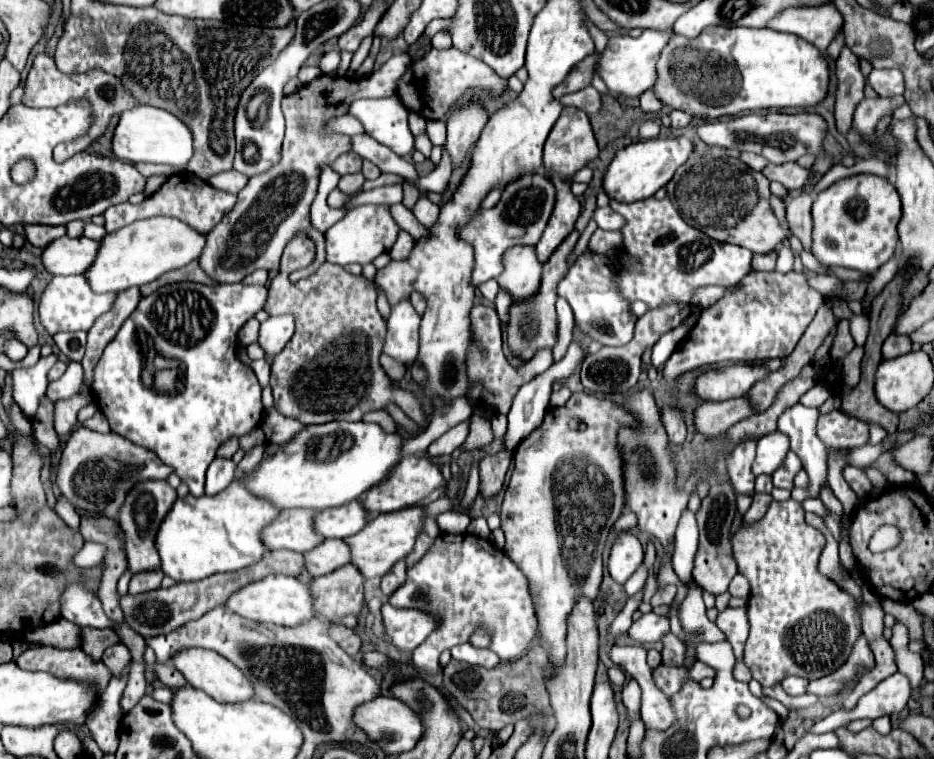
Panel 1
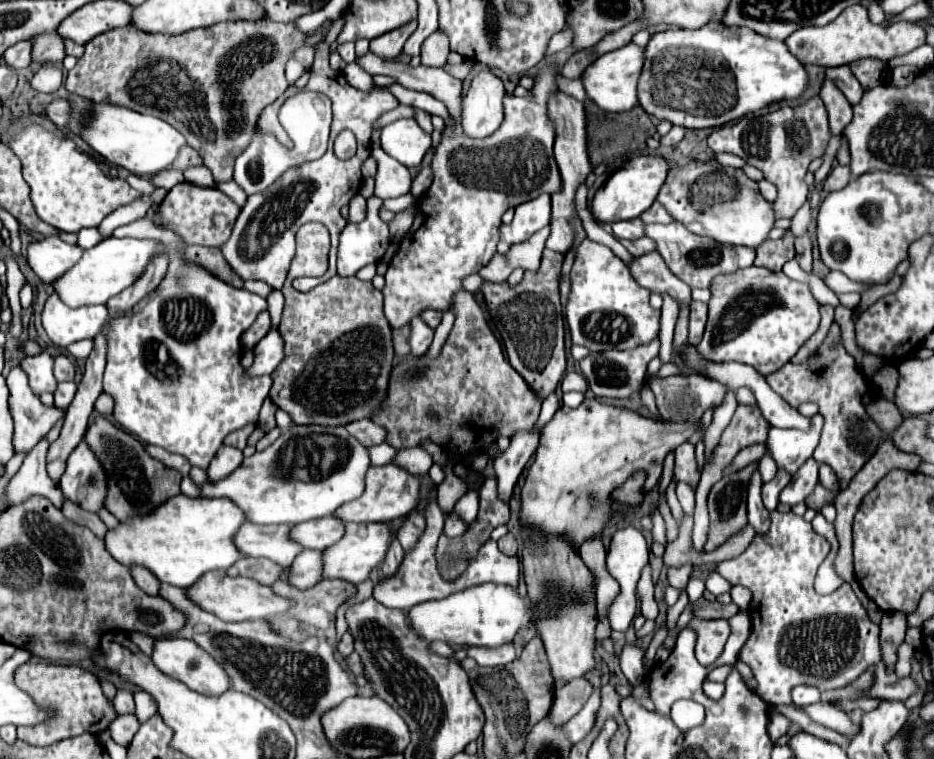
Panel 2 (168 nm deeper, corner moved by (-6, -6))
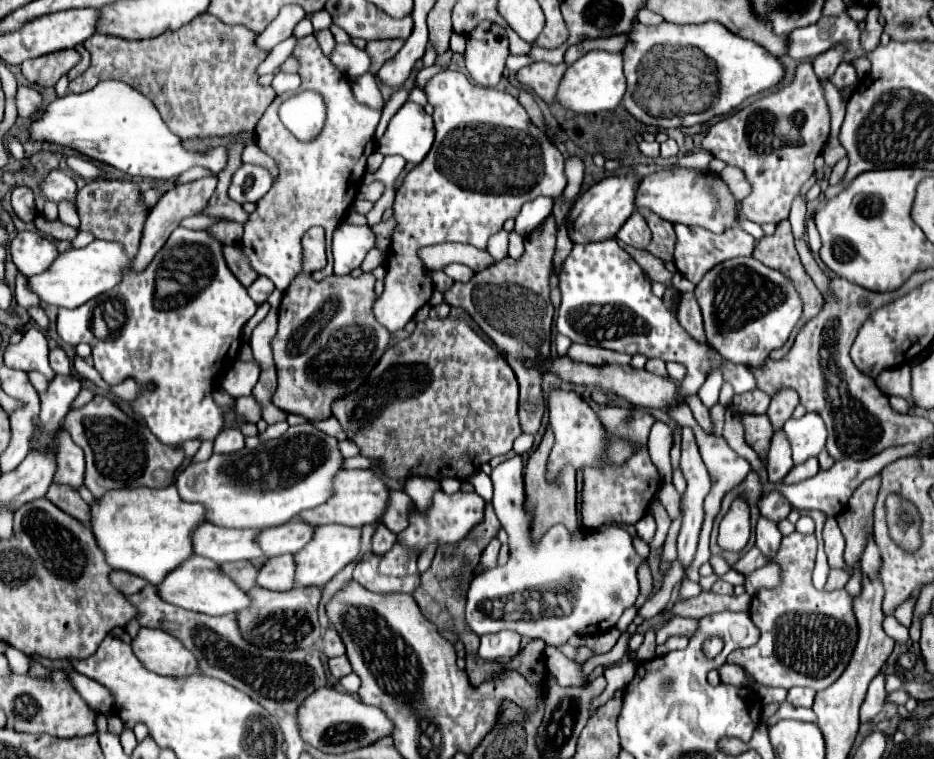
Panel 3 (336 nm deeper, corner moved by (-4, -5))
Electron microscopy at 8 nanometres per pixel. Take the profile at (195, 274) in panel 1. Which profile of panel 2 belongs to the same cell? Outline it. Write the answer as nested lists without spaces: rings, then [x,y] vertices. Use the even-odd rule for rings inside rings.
[[[188,246],[186,248],[186,258],[188,262],[196,262],[198,266],[202,266],[204,270],[208,270],[212,276],[220,278],[222,282],[234,286],[234,288],[242,288],[242,280],[232,272],[230,266],[226,266],[226,260],[220,252],[220,248],[206,248],[206,246]]]

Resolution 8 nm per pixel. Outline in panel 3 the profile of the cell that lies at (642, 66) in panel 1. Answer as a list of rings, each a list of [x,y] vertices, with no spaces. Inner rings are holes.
[[[590,51],[566,69],[564,77],[560,79],[560,91],[556,101],[574,113],[612,111],[620,105],[624,89],[626,89],[626,79],[622,73],[622,55],[606,51]]]

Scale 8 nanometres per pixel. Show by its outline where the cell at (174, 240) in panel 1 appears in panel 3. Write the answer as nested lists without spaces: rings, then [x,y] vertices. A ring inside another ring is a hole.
[[[92,241],[84,249],[68,249],[64,253],[58,253],[48,271],[28,277],[28,289],[48,305],[74,309],[112,289],[122,279],[122,269],[128,265],[130,261],[120,243]]]

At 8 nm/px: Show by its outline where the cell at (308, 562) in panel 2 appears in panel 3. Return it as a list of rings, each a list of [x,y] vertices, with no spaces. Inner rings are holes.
[[[280,555],[266,559],[256,577],[256,585],[270,589],[270,591],[288,591],[292,589],[292,579],[294,579],[294,561],[292,555]]]

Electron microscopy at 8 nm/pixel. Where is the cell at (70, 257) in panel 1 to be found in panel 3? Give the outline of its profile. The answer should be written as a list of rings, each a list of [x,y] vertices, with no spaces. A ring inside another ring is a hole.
[[[24,231],[24,233],[18,233],[10,241],[10,255],[12,255],[16,269],[22,275],[30,277],[30,275],[38,275],[46,271],[52,265],[52,261],[56,259],[58,249],[46,237]]]

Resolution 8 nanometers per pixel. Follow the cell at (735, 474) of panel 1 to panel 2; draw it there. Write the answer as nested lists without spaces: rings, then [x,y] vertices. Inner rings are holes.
[[[754,470],[750,478],[750,486],[748,486],[748,522],[754,526],[758,534],[766,532],[770,526],[770,518],[768,518],[770,512],[764,508],[760,492],[762,492],[762,478],[758,470]]]

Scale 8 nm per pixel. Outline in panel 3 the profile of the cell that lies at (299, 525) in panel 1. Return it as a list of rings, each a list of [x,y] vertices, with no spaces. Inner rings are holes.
[[[204,523],[192,533],[192,549],[196,555],[208,557],[220,565],[240,559],[262,559],[264,555],[256,545],[258,533],[258,529],[226,529]]]

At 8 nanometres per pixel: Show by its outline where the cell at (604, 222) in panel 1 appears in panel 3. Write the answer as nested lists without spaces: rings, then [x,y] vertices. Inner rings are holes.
[[[632,213],[632,217],[628,217],[628,221],[622,225],[616,237],[636,249],[646,249],[652,239],[652,233],[646,219],[640,213]]]

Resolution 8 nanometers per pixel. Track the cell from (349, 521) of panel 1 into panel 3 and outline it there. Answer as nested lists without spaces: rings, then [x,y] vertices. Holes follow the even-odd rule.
[[[292,519],[284,525],[262,529],[256,543],[260,545],[260,549],[264,549],[266,557],[276,557],[286,553],[292,555],[298,553],[312,539],[312,533],[314,533],[312,525]]]

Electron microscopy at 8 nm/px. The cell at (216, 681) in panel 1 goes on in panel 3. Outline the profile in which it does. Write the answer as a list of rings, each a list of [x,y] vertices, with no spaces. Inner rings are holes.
[[[140,627],[138,635],[132,639],[132,651],[146,669],[158,675],[192,675],[198,673],[198,663],[194,655],[184,649],[176,637],[164,633],[162,629]]]

